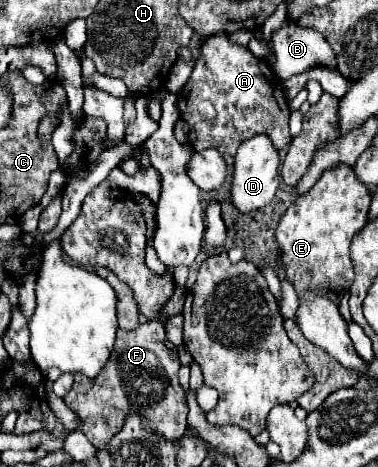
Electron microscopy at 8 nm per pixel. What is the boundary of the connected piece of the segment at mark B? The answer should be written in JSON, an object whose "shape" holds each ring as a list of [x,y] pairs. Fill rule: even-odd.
{"shape":[[[287,21],[275,31],[271,43],[277,57],[275,73],[283,81],[307,73],[313,67],[337,69],[337,57],[325,37],[313,29],[299,29],[293,21]]]}

